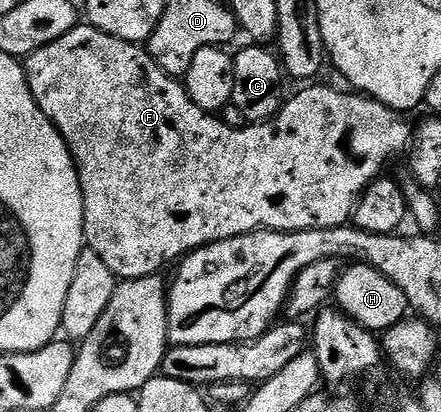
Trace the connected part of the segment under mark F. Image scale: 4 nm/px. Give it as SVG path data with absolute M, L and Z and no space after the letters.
M78 24L74 30L67 32L67 36L63 36L59 40L55 40L55 44L47 44L43 48L39 48L34 54L29 55L23 62L25 75L29 81L31 92L35 96L35 100L39 104L39 108L54 122L57 129L65 135L65 143L69 146L69 151L73 154L73 163L77 165L77 175L81 177L81 191L83 192L83 204L85 205L85 245L97 253L97 258L103 260L103 264L107 264L107 268L113 274L114 278L124 280L126 278L142 278L143 276L151 276L152 274L161 274L164 266L172 267L178 260L190 255L195 250L201 249L202 246L209 245L210 242L222 242L228 238L234 238L240 234L250 234L253 230L322 230L323 228L335 228L336 226L344 226L353 217L353 209L357 207L357 200L361 197L364 190L368 188L376 178L382 177L385 165L392 160L396 154L404 155L411 145L411 126L404 122L402 115L398 111L385 106L382 102L378 102L375 98L370 98L360 92L348 92L344 94L341 90L332 90L329 86L313 86L317 84L309 84L306 90L301 90L297 95L290 97L288 101L281 107L274 118L267 122L258 122L256 124L248 124L241 130L233 130L225 122L222 121L216 113L199 108L199 104L195 104L191 100L191 96L187 93L184 85L178 79L172 78L149 54L148 49L142 48L136 42L124 42L115 36L111 36L102 30L96 30L88 24Z

